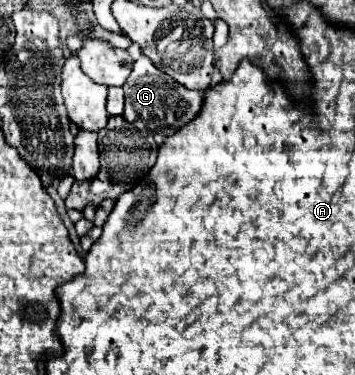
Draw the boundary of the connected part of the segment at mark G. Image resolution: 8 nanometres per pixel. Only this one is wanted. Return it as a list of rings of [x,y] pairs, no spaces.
[[[141,56],[133,64],[133,72],[127,78],[127,82],[123,84],[123,90],[125,90],[123,118],[127,122],[151,122],[151,120],[159,118],[163,124],[167,124],[167,136],[175,134],[181,126],[191,122],[203,104],[201,92],[187,90],[185,86],[179,86],[179,82],[175,82],[173,78],[167,78],[167,74],[157,70],[147,56]]]

